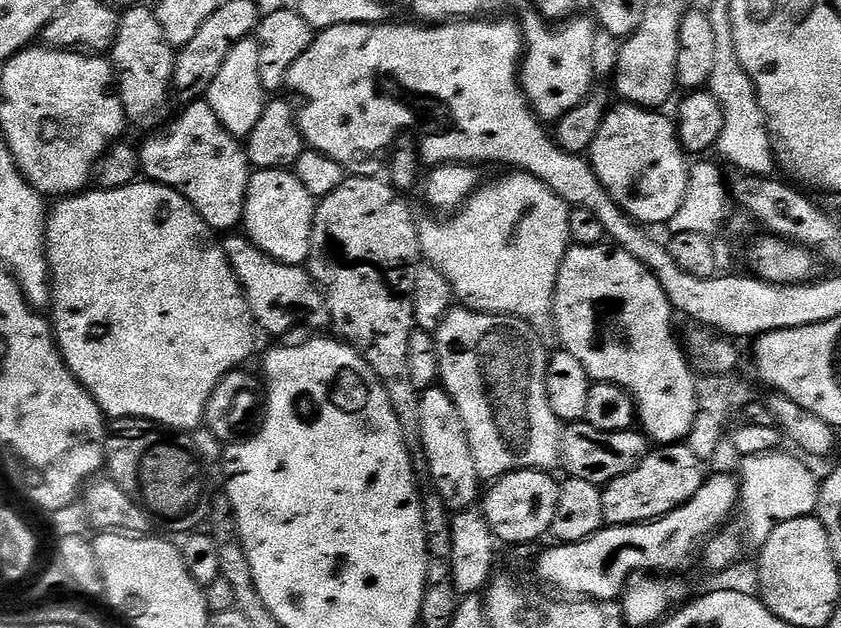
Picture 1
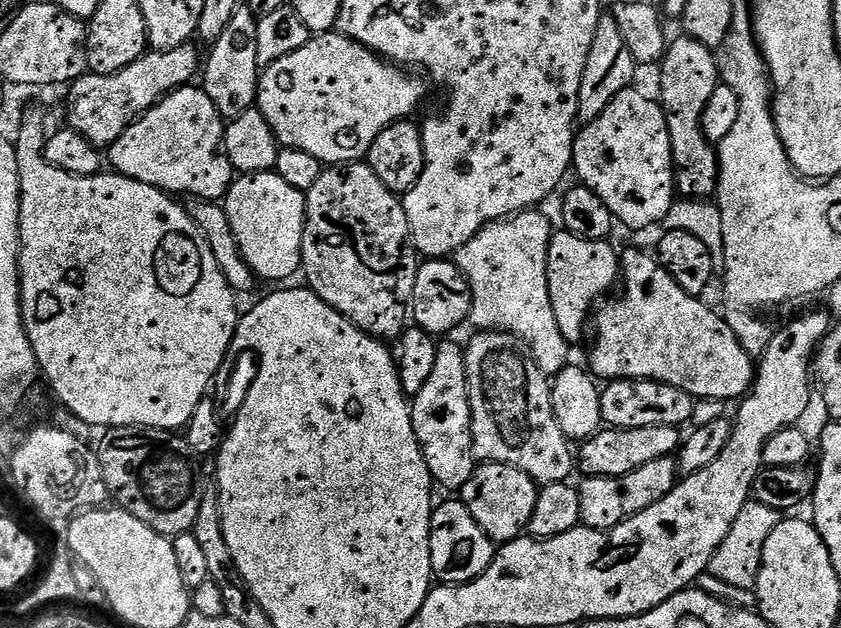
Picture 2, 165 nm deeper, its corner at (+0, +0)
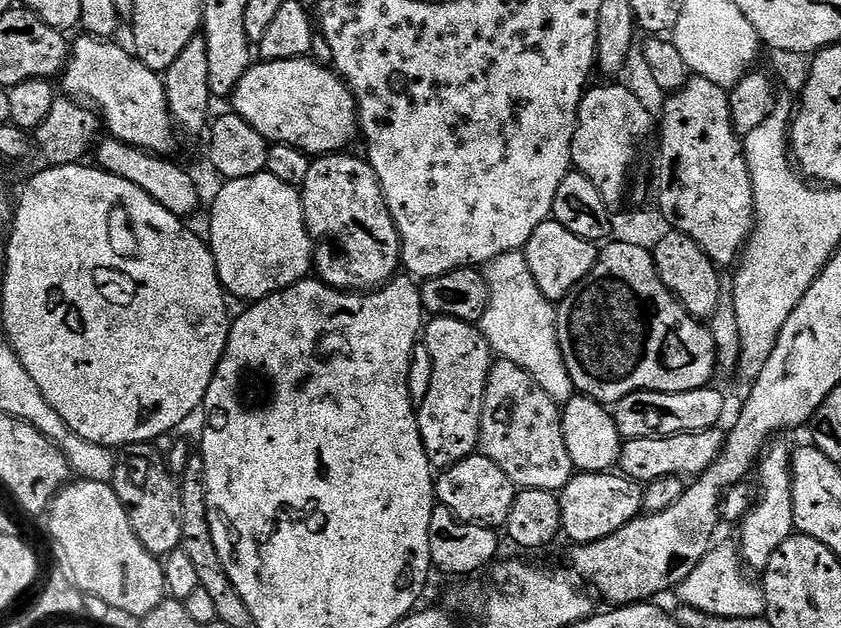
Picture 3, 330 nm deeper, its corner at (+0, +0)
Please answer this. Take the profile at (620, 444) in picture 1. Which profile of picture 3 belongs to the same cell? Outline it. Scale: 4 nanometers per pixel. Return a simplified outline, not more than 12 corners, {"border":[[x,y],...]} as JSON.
{"border":[[719,427],[624,440],[637,482],[699,478],[720,456]]}

